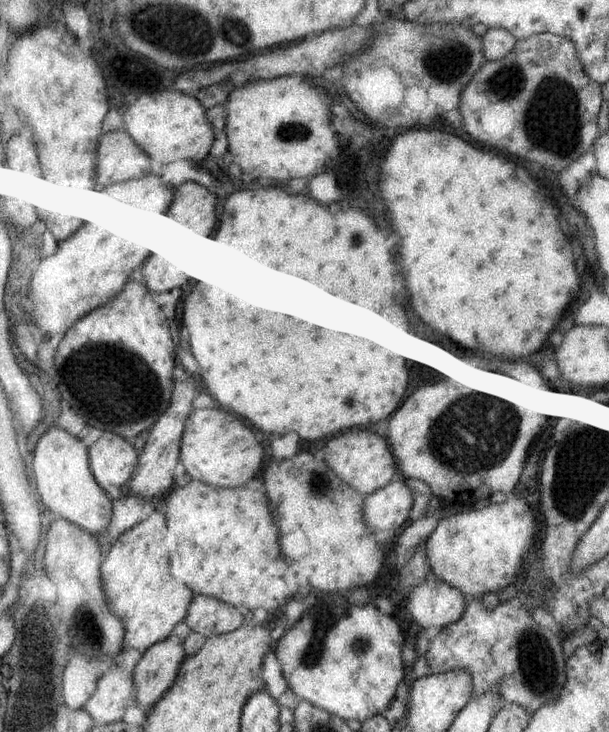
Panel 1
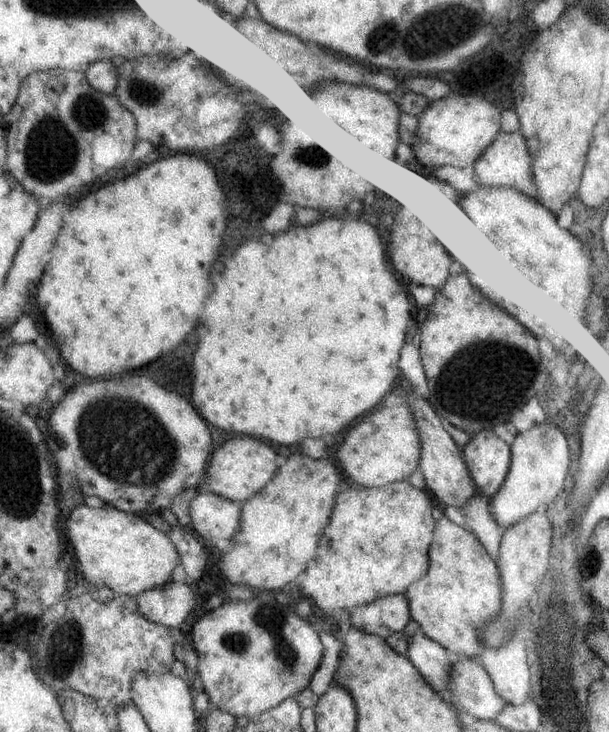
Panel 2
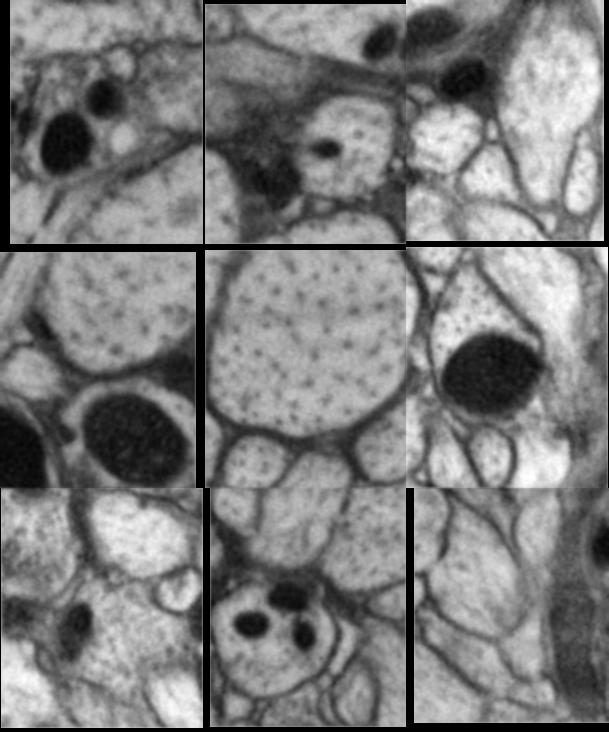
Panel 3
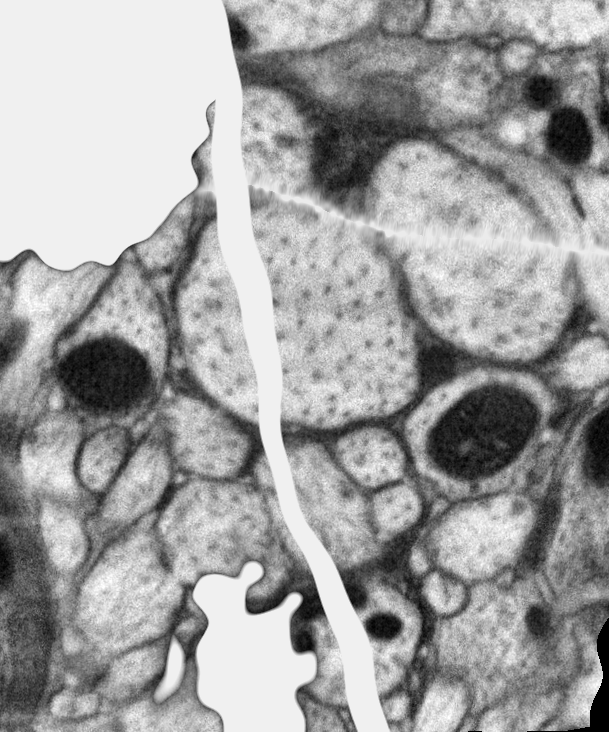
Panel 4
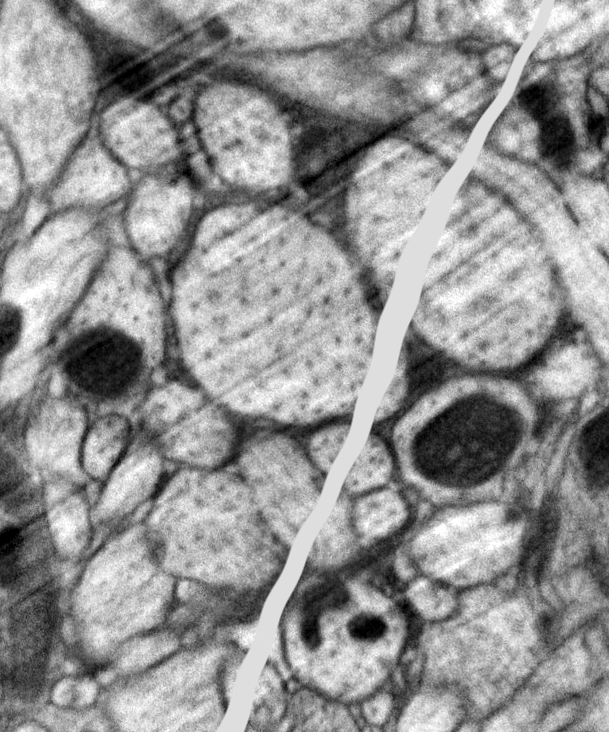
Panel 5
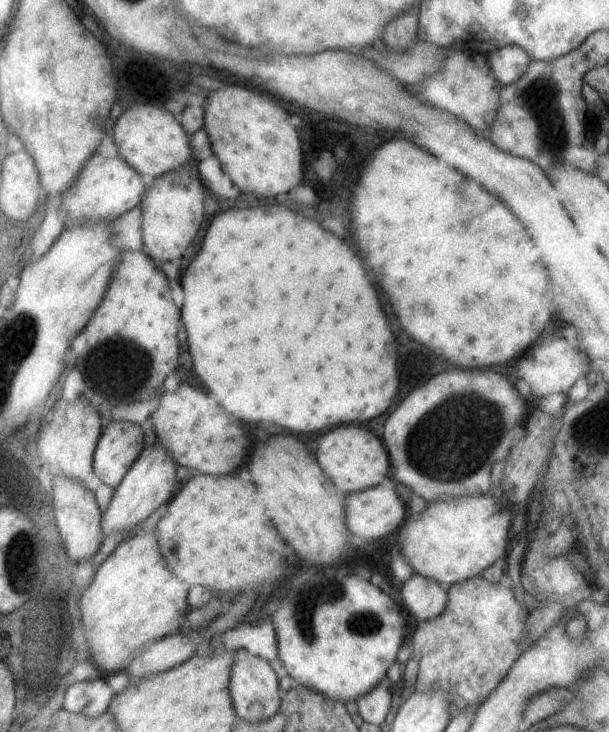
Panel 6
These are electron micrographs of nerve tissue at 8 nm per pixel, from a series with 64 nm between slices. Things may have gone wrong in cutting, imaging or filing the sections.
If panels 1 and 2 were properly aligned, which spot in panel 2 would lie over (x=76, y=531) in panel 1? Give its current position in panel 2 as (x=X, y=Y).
(x=524, y=530)

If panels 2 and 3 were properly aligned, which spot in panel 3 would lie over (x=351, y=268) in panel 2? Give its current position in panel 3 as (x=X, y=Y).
(x=367, y=259)

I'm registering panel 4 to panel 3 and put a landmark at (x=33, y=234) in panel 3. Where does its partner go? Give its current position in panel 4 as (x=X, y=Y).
(x=594, y=232)

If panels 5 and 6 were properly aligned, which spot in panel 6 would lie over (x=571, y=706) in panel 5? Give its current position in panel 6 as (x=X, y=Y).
(x=551, y=696)

